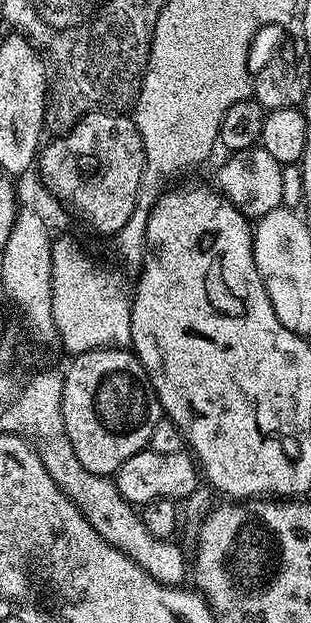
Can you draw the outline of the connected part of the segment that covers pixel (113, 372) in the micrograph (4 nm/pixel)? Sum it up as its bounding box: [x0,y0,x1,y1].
[61,348,163,477]

